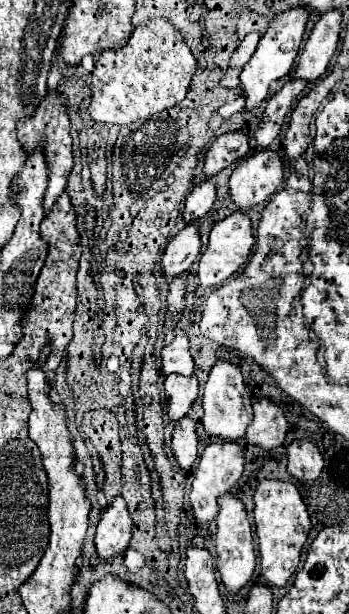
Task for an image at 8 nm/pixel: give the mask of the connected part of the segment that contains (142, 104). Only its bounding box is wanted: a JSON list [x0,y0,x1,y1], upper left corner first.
[88,18,196,124]

